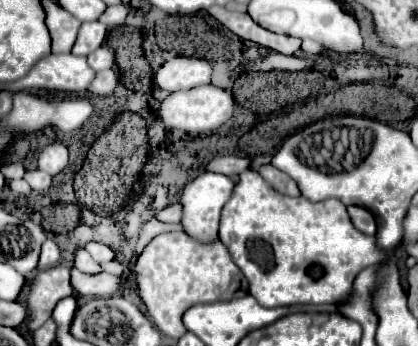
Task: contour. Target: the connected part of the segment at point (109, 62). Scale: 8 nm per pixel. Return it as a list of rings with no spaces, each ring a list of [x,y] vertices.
[[[101,46],[93,54],[89,54],[89,66],[93,70],[97,70],[97,72],[113,68],[115,66],[115,54],[113,54],[113,50],[107,48],[107,46]]]

